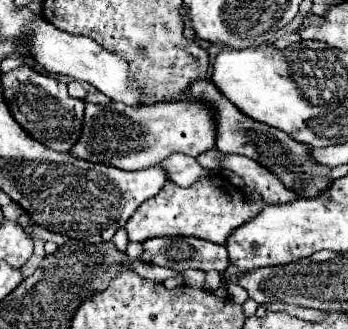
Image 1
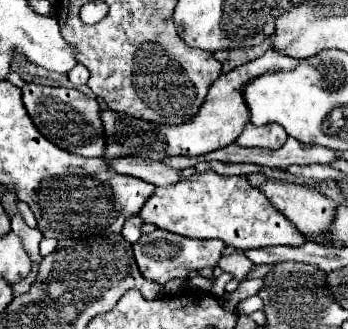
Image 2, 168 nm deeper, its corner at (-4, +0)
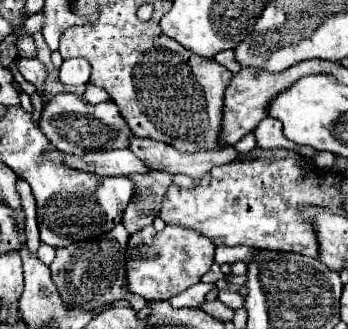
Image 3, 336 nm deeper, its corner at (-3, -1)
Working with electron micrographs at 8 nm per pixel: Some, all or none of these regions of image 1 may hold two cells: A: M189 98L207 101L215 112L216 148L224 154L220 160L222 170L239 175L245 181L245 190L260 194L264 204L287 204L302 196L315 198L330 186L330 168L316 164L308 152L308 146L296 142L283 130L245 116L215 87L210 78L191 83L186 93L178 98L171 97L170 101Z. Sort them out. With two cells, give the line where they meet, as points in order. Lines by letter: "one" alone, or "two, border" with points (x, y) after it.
A: two, border (224, 155), (239, 153), (258, 161), (272, 171), (287, 187), (297, 190), (303, 195)

